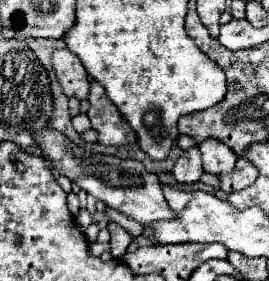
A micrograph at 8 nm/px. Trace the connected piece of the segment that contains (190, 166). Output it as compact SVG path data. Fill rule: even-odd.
M193 147L177 159L177 163L173 167L173 177L175 177L177 183L187 183L189 185L189 183L197 183L201 179L201 175L203 175L201 153L199 153L197 147Z

